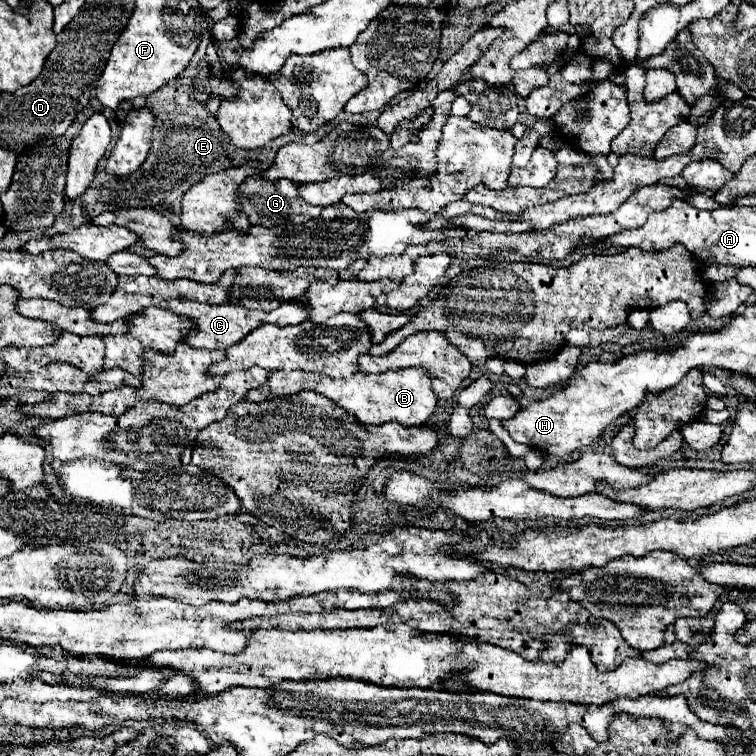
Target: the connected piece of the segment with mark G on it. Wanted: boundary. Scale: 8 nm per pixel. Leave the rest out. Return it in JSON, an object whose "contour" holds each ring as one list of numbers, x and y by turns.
{"contour":[[254,179,250,185,246,183,240,191,240,205,252,225,264,225,264,227,298,225,298,223,316,219,322,213,322,207,312,207,312,205,304,203,304,199,300,199,300,195,298,195,298,185,292,181,286,181,286,179,280,179,276,183,270,183,264,179]]}

